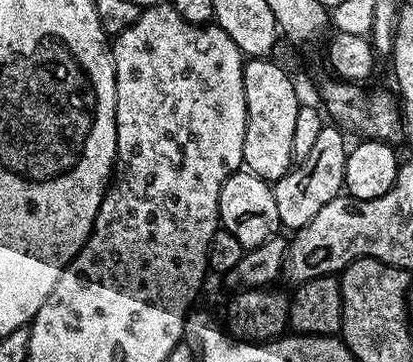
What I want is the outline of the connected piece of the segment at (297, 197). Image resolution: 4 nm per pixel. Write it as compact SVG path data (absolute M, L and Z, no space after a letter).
M334 123L324 124L317 143L303 161L298 162L281 180L274 182L277 215L284 230L294 231L305 227L321 212L321 207L344 192L345 163L349 152L344 130Z

